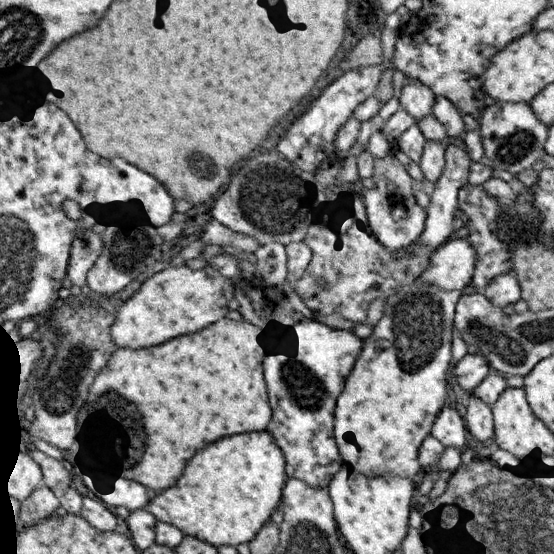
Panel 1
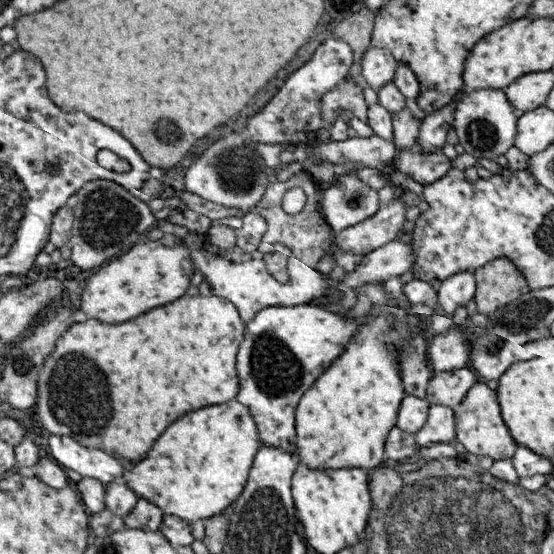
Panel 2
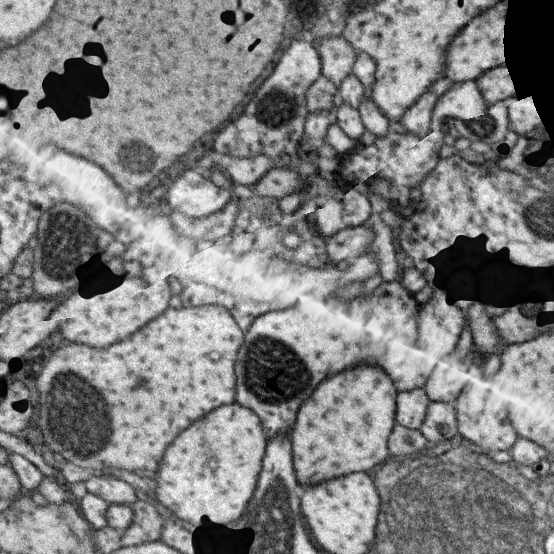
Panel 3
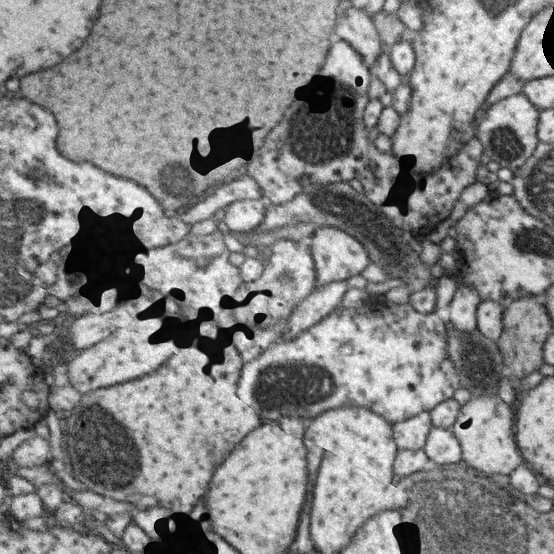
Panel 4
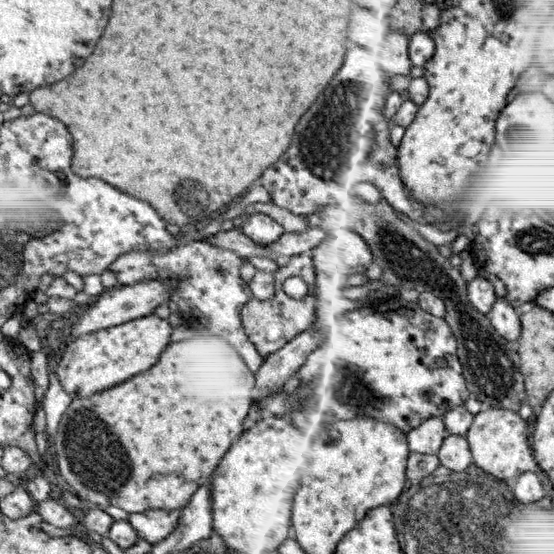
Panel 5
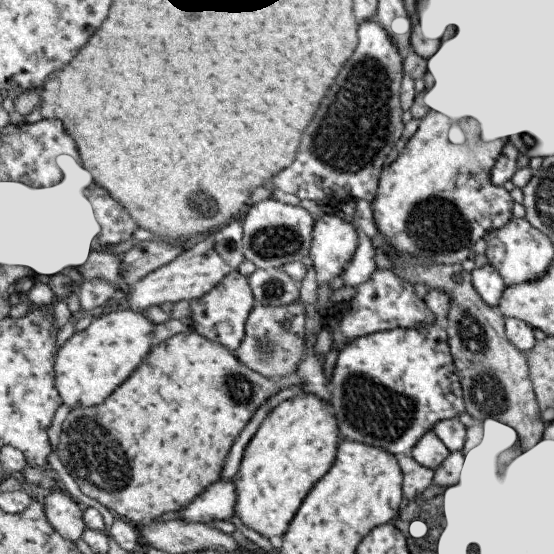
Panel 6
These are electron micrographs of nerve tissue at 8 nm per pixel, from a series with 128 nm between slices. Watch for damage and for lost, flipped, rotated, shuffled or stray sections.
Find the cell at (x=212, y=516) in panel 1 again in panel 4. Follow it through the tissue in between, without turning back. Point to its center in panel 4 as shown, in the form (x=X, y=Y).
(x=256, y=504)

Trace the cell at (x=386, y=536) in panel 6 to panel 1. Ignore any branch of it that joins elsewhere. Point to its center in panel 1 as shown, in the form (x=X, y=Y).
(x=374, y=513)

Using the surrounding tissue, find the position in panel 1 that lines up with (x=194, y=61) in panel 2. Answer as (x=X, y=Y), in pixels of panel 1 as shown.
(x=224, y=96)

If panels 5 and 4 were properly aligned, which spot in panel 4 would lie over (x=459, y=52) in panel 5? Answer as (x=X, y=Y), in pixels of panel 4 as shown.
(x=447, y=51)

